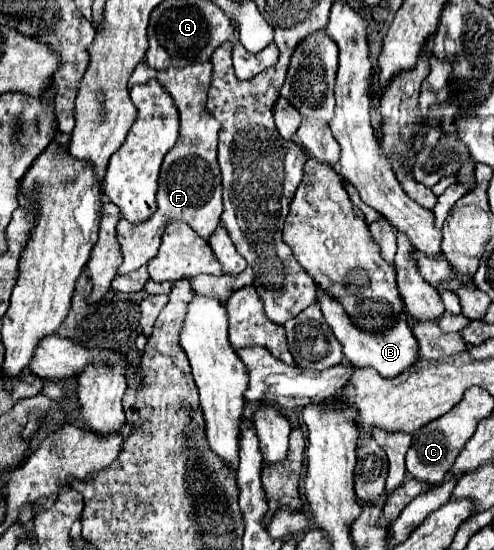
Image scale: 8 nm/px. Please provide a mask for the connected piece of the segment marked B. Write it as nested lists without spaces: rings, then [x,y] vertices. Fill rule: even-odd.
[[[318,293],[318,305],[322,311],[324,321],[330,325],[330,329],[334,331],[336,339],[342,345],[342,351],[346,355],[346,359],[352,363],[352,367],[374,367],[380,375],[384,377],[394,377],[400,375],[406,367],[412,367],[414,361],[418,359],[418,341],[414,339],[408,323],[404,319],[398,319],[390,331],[362,331],[360,327],[354,327],[352,319],[348,317],[348,313],[344,311],[344,307],[338,303],[336,297],[328,295],[328,293]]]

